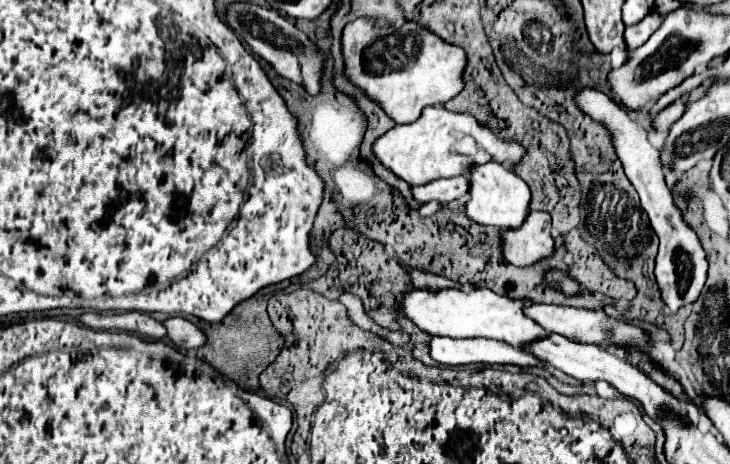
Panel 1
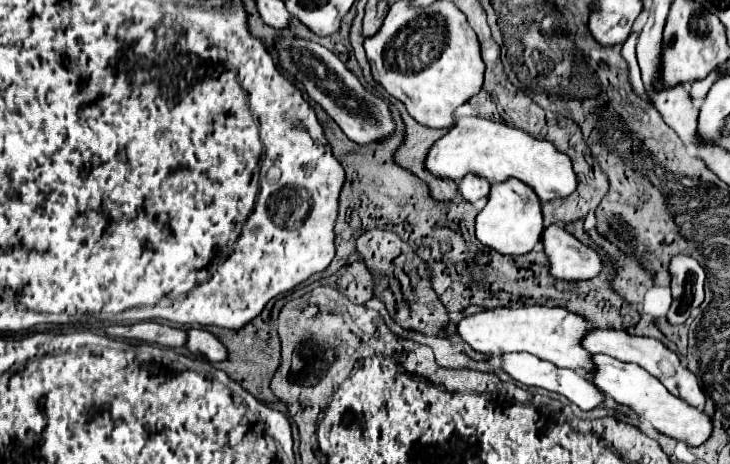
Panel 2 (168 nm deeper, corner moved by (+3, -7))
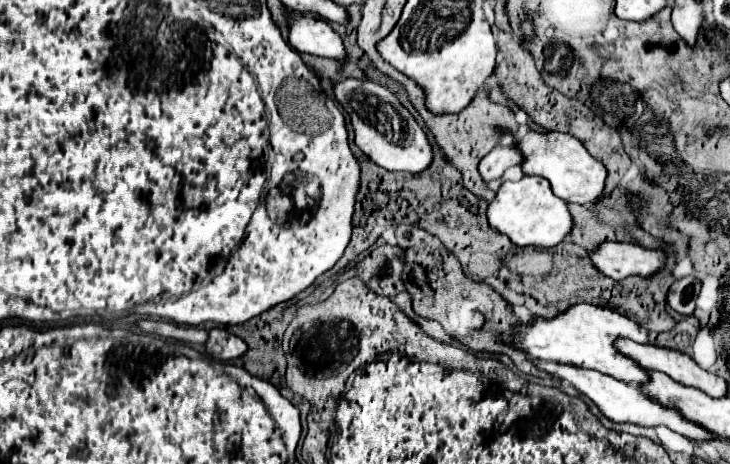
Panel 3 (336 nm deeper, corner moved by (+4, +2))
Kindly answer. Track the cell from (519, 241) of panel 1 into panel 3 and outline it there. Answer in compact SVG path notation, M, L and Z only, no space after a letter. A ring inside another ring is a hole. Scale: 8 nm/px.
M604 242L590 254L594 266L612 280L624 280L628 276L652 278L666 264L666 250L650 250L638 244Z

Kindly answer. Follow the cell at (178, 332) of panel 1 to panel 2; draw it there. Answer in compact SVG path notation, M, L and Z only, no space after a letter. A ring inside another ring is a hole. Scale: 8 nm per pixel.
M187 329L185 347L189 349L191 355L203 357L203 359L207 359L211 363L227 359L227 349L223 347L223 343L205 329Z

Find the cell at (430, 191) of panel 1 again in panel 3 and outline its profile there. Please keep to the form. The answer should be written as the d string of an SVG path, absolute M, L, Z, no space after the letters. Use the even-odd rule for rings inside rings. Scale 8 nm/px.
M506 142L506 144L496 146L490 154L486 154L486 156L480 160L478 170L480 170L482 178L484 178L486 182L490 182L490 180L502 178L504 170L510 168L510 166L514 166L514 164L520 164L520 160L522 160L522 152L518 150L518 146Z

